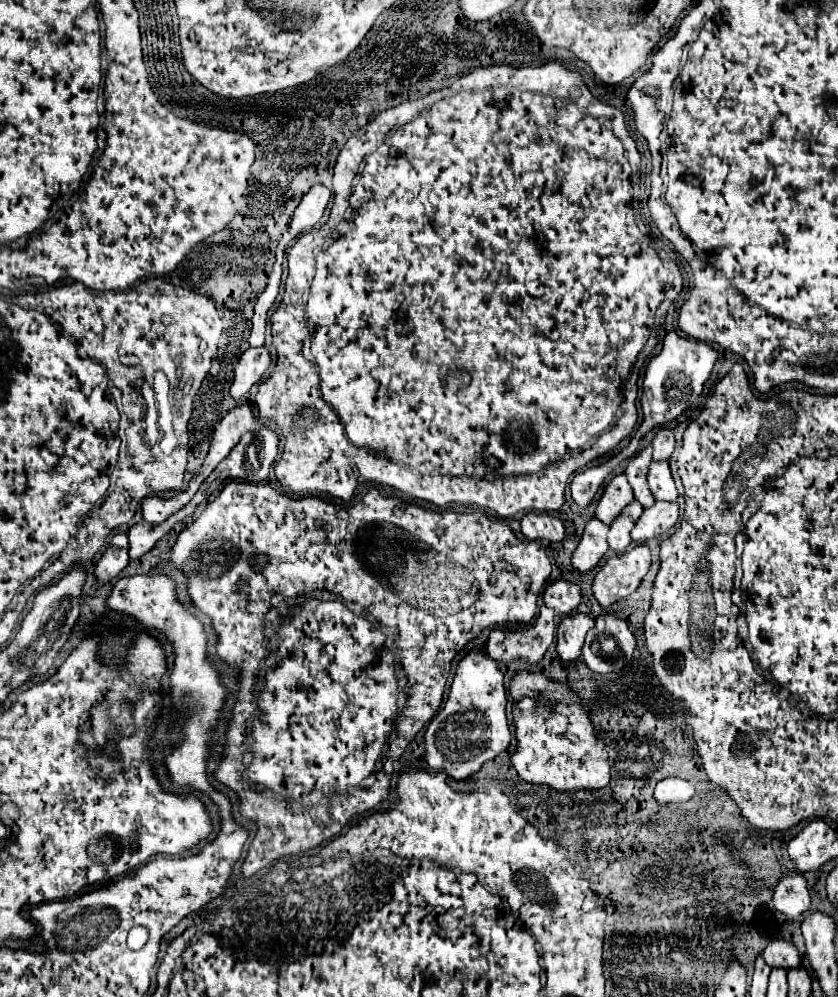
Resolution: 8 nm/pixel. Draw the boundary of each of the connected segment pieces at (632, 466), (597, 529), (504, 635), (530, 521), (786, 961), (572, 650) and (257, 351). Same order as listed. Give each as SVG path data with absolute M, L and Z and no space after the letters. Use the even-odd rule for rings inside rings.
M646 446L636 456L632 456L628 460L628 466L626 466L626 476L628 476L630 486L634 490L634 498L644 508L650 508L650 504L654 504L654 496L652 496L652 492L648 488L648 480L646 480L646 472L648 472L650 460L652 460L652 448Z
M590 518L590 522L586 524L582 538L572 554L572 566L576 570L590 572L600 562L600 558L608 552L606 534L608 534L608 526L604 522L600 522L598 518Z
M542 606L536 620L528 626L512 628L512 630L506 628L492 630L486 644L488 656L500 662L522 658L532 666L536 666L554 640L556 634L554 616L556 614L552 608Z
M524 514L520 524L522 524L522 534L528 540L560 542L564 538L564 524L550 514Z
M772 938L764 948L764 960L770 966L778 964L778 968L794 968L802 962L798 948L788 938Z
M586 612L568 614L558 624L558 660L562 664L578 660L586 632L594 626L594 616Z
M258 346L258 348L248 348L238 366L236 366L236 376L234 376L234 384L230 388L230 394L234 400L242 400L248 390L262 378L262 374L270 368L270 350L268 346Z

